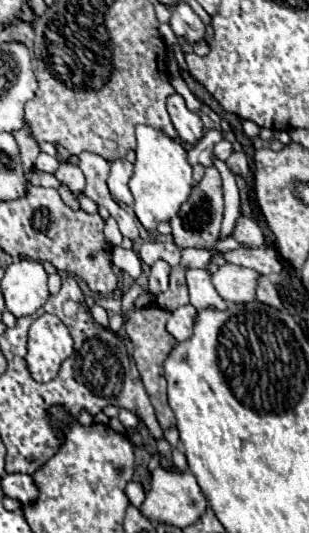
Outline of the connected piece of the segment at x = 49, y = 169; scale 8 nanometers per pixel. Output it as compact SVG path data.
M39 153L37 163L35 163L37 171L45 171L45 173L55 173L59 169L59 161L47 153Z

